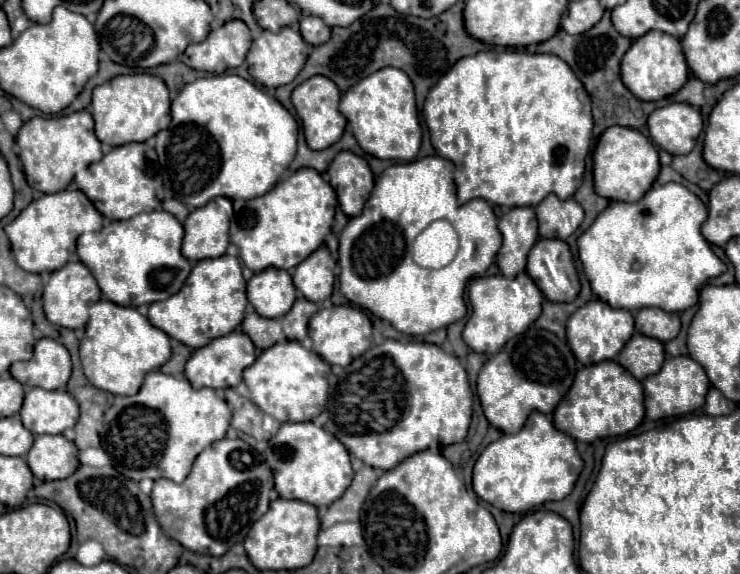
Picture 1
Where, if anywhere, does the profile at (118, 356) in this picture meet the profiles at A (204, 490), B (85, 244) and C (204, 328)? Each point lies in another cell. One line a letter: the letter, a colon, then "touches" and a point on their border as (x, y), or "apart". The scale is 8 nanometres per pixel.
A: apart
B: touches (120, 305)
C: touches (156, 326)

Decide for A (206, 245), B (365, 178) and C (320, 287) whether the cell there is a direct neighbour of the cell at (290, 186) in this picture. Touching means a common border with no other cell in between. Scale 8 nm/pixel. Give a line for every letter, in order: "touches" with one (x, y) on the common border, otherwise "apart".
A: touches (229, 225)
B: touches (332, 189)
C: touches (307, 257)

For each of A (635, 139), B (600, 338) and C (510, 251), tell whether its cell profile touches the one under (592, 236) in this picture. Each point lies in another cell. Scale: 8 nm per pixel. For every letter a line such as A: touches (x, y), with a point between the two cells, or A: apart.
A: touches (633, 200)
B: touches (614, 307)
C: apart

